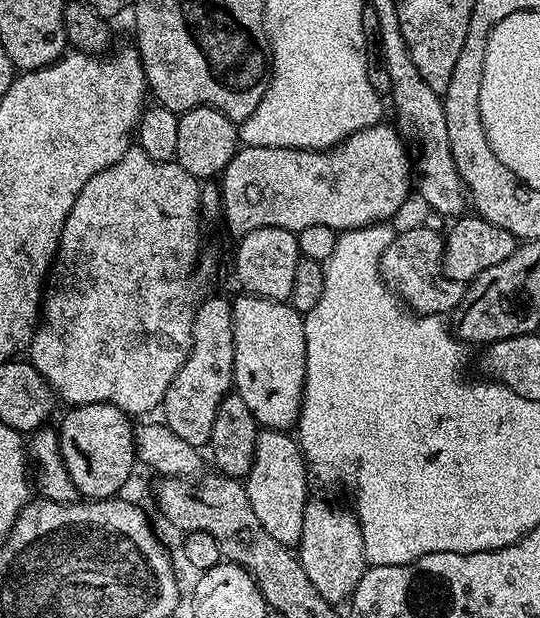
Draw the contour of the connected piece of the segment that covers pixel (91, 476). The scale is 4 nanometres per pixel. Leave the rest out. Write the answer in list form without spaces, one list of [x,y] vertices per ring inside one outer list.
[[[110,403],[77,405],[58,424],[60,451],[74,479],[74,487],[84,499],[112,499],[128,481],[132,468],[138,465],[136,430],[129,414]]]

